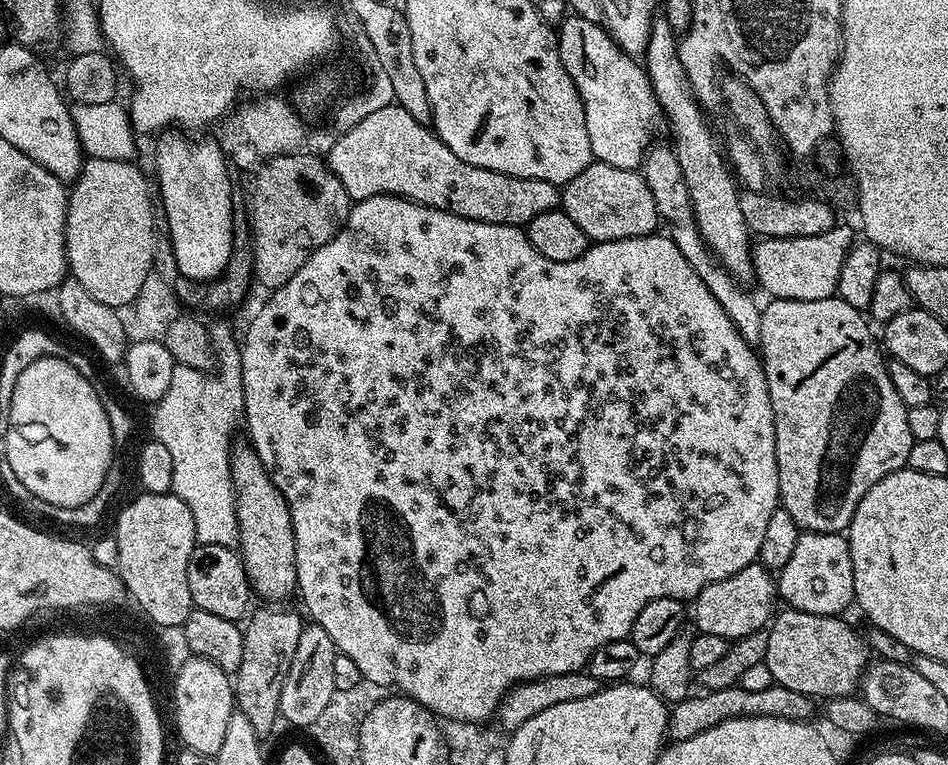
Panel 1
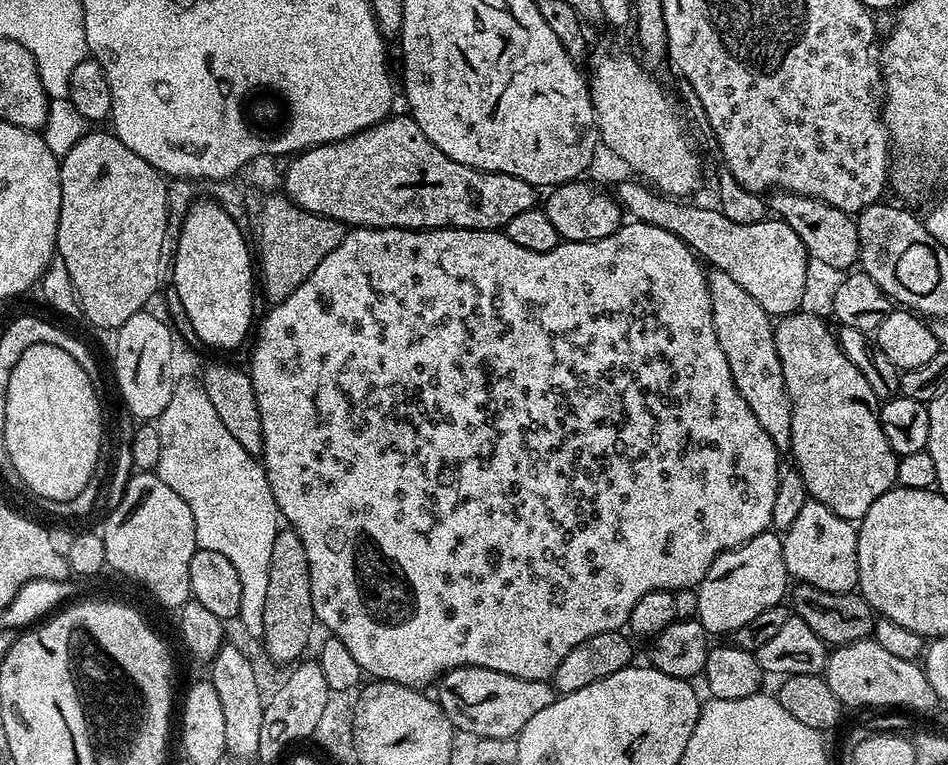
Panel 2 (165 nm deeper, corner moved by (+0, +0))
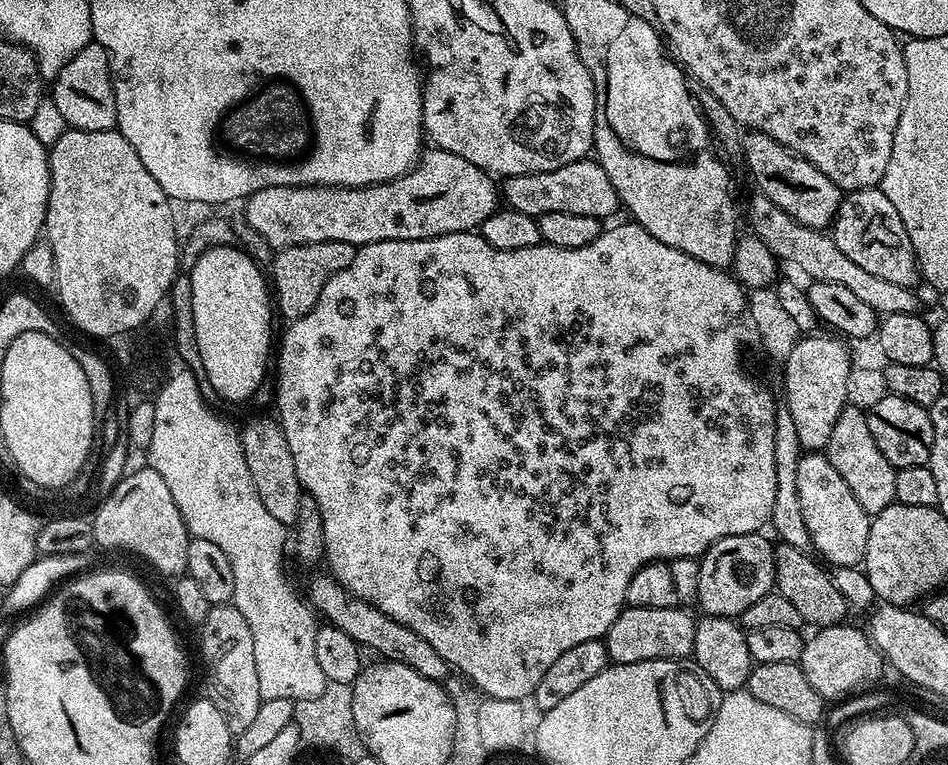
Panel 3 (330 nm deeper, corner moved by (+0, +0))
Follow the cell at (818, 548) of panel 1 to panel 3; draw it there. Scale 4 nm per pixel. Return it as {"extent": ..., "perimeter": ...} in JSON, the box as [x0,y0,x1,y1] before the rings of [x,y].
{"extent":[798,451,872,568],"perimeter":[[[819,451],[801,455],[798,462],[798,498],[802,502],[802,518],[806,522],[806,530],[812,543],[811,551],[832,568],[863,565],[872,516],[862,510],[862,502],[854,498],[850,486],[846,486],[843,481],[842,474],[838,474],[838,470],[830,466],[827,455]]]}

